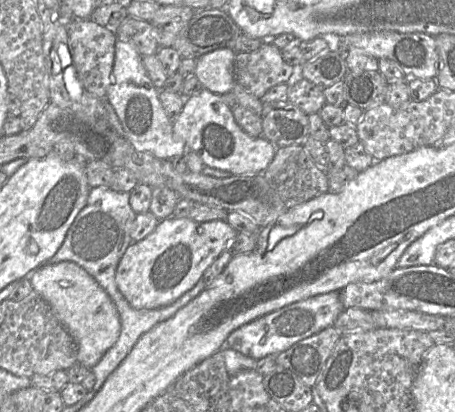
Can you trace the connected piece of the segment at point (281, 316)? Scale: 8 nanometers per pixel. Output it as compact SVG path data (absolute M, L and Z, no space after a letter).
M331 291L291 303L242 325L227 337L222 349L229 376L242 370L256 369L259 359L271 354L277 355L295 343L332 326L343 310L345 308L338 291Z

